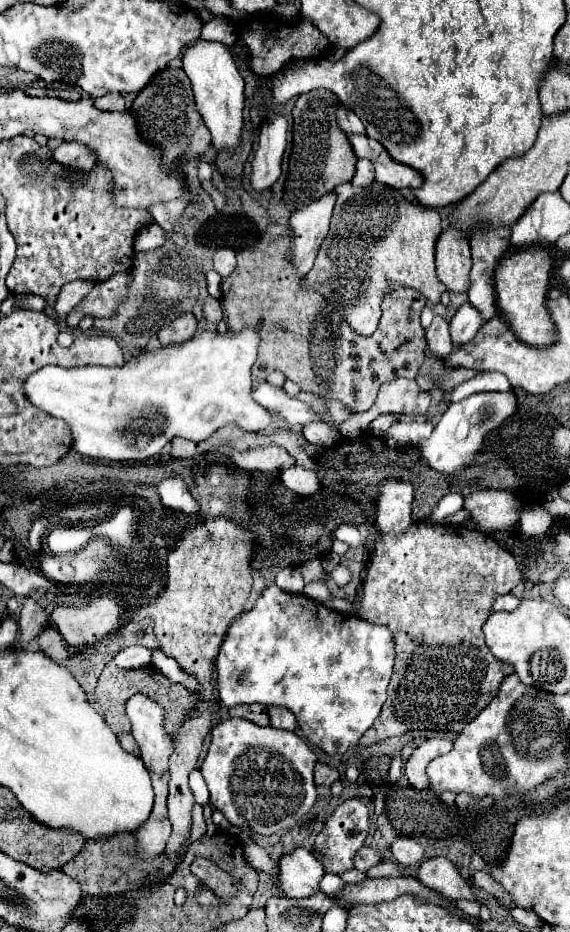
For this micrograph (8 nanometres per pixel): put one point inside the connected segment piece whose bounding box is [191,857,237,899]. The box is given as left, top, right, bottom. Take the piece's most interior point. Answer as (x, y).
(209, 875)

